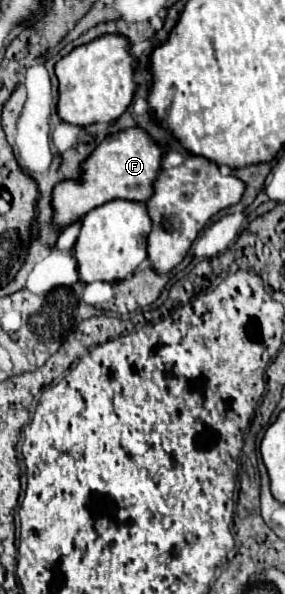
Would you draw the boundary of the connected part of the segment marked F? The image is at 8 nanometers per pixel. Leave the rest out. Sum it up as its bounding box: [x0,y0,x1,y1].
[52,127,164,229]

